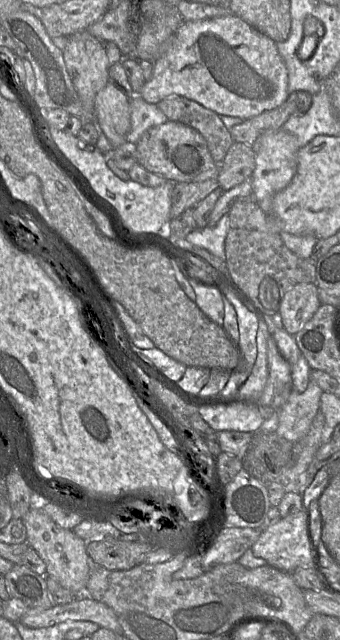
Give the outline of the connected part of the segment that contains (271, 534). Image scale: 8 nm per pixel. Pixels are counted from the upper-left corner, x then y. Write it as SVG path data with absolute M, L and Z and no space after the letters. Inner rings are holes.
M304 509L292 516L281 517L275 523L261 529L259 539L251 547L254 556L265 559L269 565L287 573L292 573L299 567L311 567L316 564L315 547L310 539L307 513Z

